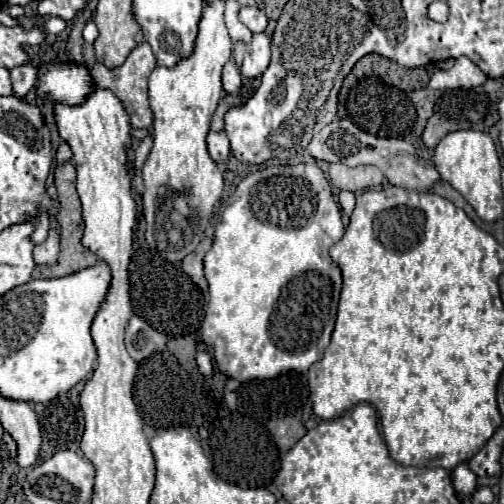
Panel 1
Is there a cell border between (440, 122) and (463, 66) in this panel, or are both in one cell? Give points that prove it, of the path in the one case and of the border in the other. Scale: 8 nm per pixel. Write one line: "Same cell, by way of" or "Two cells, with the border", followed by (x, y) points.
Two cells, with the border (440, 92), (447, 89), (458, 90), (460, 88), (470, 90), (470, 88), (482, 85), (488, 78)

